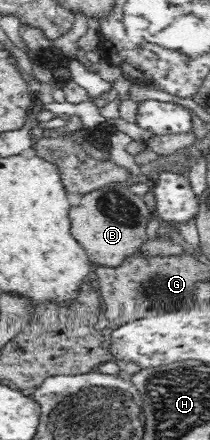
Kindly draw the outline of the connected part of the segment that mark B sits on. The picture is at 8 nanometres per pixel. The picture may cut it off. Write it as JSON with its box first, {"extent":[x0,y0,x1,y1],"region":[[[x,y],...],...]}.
{"extent":[69,185,151,266],"region":[[[123,185],[91,192],[80,200],[78,206],[72,206],[69,210],[72,237],[84,248],[92,263],[108,266],[119,265],[129,254],[140,250],[150,240],[148,222],[151,217],[150,208],[144,202],[144,197],[134,194]]]}

